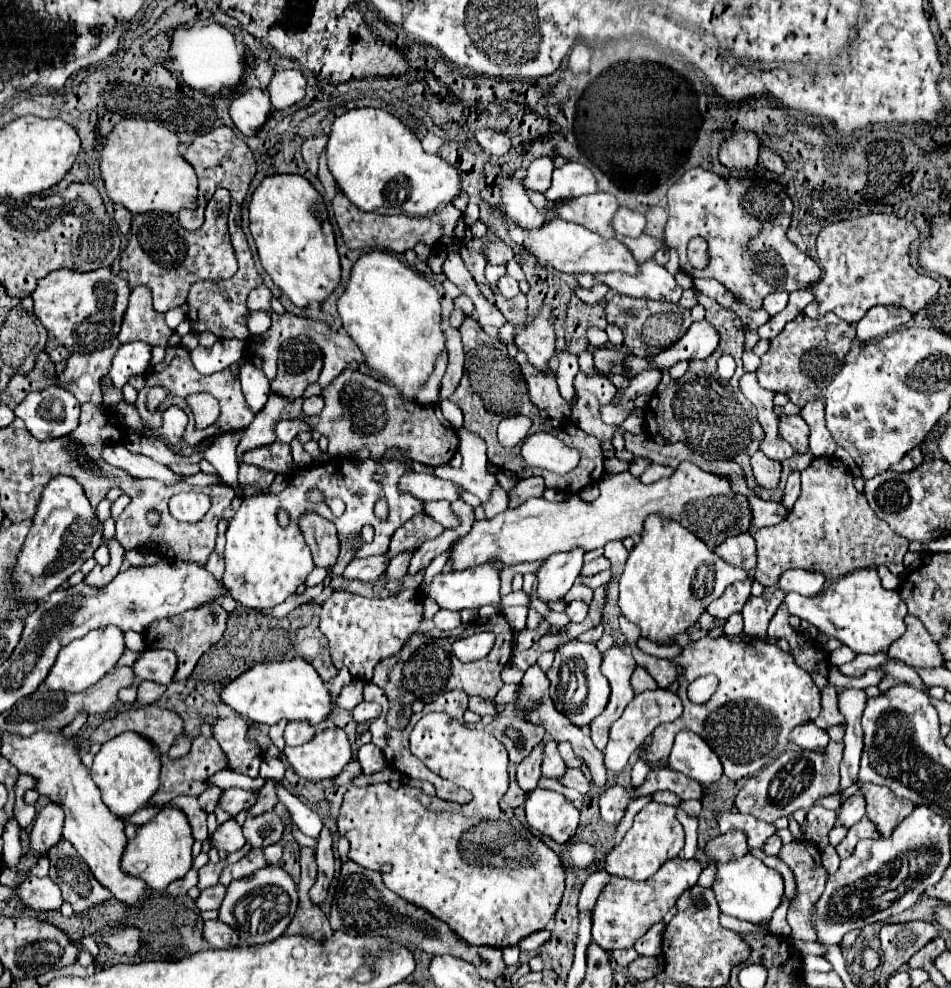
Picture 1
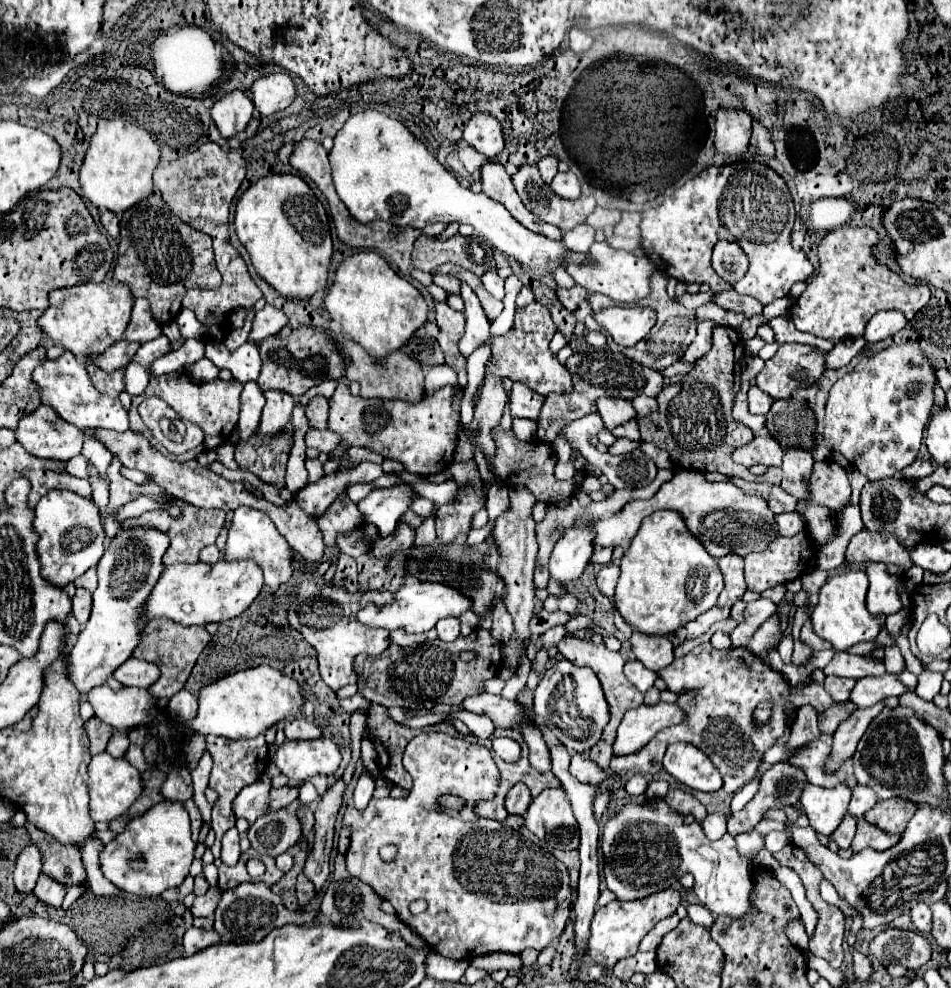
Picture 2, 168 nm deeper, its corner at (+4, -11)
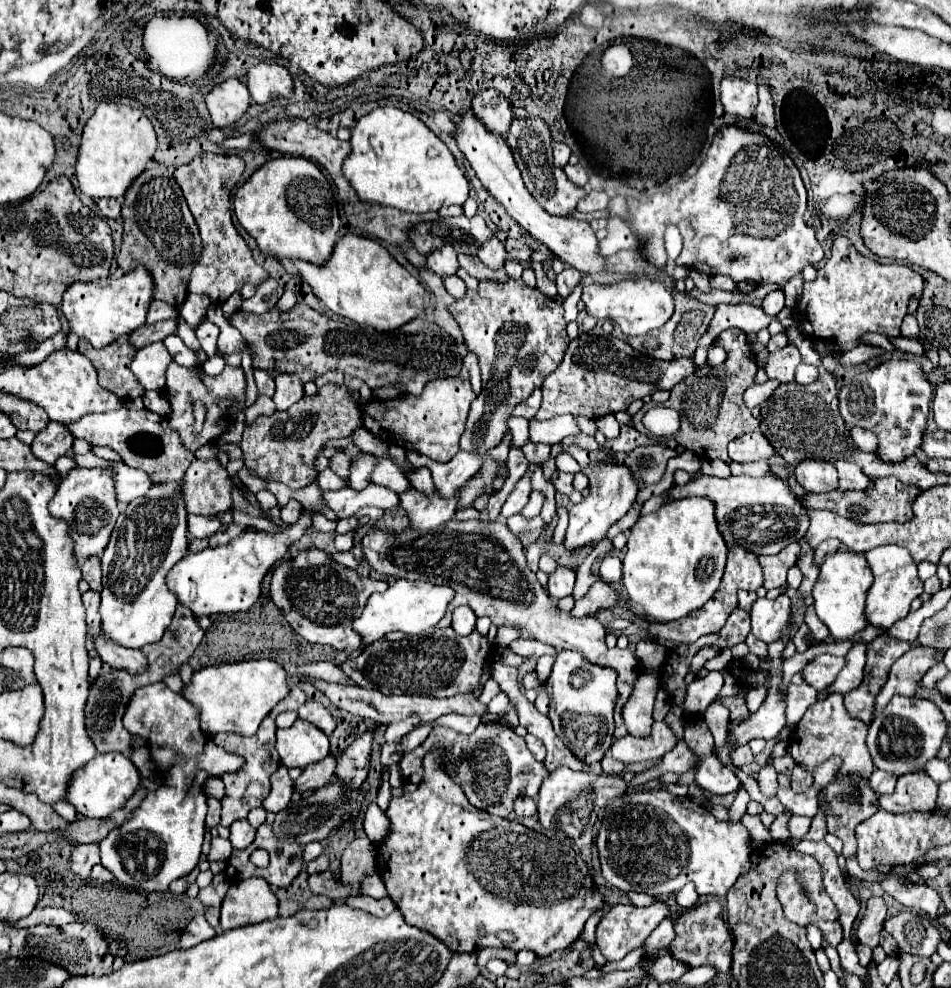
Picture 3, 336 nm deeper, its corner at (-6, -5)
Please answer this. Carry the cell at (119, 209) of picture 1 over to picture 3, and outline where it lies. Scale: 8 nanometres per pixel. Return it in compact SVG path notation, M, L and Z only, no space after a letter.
M99 198L99 200L95 200L95 204L97 204L97 208L101 210L103 216L113 218L113 220L121 218L121 202L119 202L119 200L113 200L113 198Z

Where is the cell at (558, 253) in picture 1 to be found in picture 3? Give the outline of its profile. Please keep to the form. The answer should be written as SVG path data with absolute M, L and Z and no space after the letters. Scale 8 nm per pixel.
M375 108L367 116L359 118L357 126L351 132L351 152L343 162L343 176L349 180L353 190L363 202L377 202L381 206L391 206L401 212L427 214L437 212L439 208L465 204L471 192L471 184L465 178L463 170L457 166L453 154L419 118L399 108Z

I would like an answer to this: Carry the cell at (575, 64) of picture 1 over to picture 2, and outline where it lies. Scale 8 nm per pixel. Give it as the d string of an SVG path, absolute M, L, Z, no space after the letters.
M571 28L571 32L569 32L569 46L571 46L571 50L583 52L583 50L591 48L591 44L593 44L593 38L591 38L589 32L585 32L581 28Z

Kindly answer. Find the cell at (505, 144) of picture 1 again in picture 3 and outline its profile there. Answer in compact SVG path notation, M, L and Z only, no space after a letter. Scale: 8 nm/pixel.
M481 90L473 98L473 114L475 118L491 132L497 132L499 136L507 136L513 114L509 102L503 98L497 90Z

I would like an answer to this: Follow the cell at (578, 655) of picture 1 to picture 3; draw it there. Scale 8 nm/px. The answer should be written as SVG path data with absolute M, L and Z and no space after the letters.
M561 650L555 658L553 672L545 684L545 690L551 696L549 718L553 722L555 734L587 764L599 762L605 752L613 744L613 730L615 730L615 702L617 702L617 688L615 688L615 670L591 664L575 650Z

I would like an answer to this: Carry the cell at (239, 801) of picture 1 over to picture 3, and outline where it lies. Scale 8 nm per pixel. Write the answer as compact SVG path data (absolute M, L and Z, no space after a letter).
M279 766L279 770L271 776L271 792L261 806L267 812L279 812L279 810L285 810L291 796L293 796L293 780L289 778L287 768Z

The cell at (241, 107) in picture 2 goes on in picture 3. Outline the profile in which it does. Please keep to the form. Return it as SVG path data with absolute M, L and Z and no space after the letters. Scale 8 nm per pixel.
M229 78L221 84L217 84L207 96L205 96L207 108L211 112L211 120L217 128L233 126L249 108L251 92L247 90L243 80Z

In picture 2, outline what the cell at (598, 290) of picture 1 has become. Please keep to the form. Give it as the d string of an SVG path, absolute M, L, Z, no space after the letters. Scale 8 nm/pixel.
M575 284L573 288L559 288L559 286L557 286L557 288L555 288L555 294L557 294L559 302L561 302L569 312L577 310L577 304L587 298L587 292L585 292L579 284Z

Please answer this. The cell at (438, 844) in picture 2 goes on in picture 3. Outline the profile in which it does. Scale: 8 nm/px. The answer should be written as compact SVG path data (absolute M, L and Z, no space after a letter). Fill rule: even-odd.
M445 748L429 750L423 756L423 782L417 790L389 800L389 834L377 844L379 876L405 922L433 934L451 952L479 952L495 946L533 950L537 956L549 956L569 948L581 936L587 918L603 906L603 896L599 892L591 898L591 876L585 858L573 846L551 840L515 820L497 818L485 810L478 809L477 812L461 786L453 782L449 770L445 770L445 754ZM481 928L485 930L485 936L479 936ZM499 932L509 932L515 940L505 944L497 936Z

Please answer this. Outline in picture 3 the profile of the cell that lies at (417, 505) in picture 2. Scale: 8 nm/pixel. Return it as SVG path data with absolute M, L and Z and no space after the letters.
M379 460L379 464L375 466L371 480L375 484L383 484L395 492L407 492L409 490L409 480L405 478L405 474L401 472L399 466L395 466L391 460Z

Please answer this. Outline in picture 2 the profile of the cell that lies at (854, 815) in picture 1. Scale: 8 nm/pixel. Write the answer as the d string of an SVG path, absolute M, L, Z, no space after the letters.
M857 786L853 790L853 796L851 796L851 802L849 802L849 814L855 816L855 818L861 818L867 810L871 810L875 804L877 804L877 796L871 788L867 786Z

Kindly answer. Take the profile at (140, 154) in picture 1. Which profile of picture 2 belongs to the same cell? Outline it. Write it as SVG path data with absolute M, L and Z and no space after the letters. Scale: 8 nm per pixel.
M121 118L101 120L95 134L89 138L89 148L79 170L81 190L99 210L123 214L127 208L153 192L151 176L159 164L159 158L159 144L137 124Z

